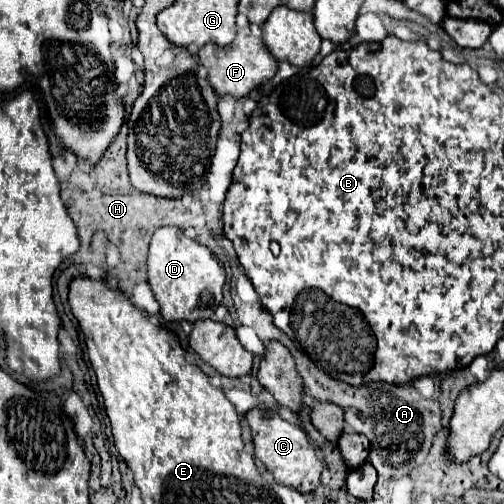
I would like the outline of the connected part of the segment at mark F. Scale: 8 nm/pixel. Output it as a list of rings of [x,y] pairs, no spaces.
[[[248,27],[238,29],[238,35],[236,35],[234,43],[228,45],[226,49],[218,49],[216,45],[204,45],[200,49],[198,57],[200,57],[200,63],[208,71],[210,85],[216,89],[216,93],[220,97],[224,97],[224,95],[230,95],[232,99],[248,97],[254,89],[268,83],[278,71],[278,61],[270,55],[264,41],[254,37]]]

